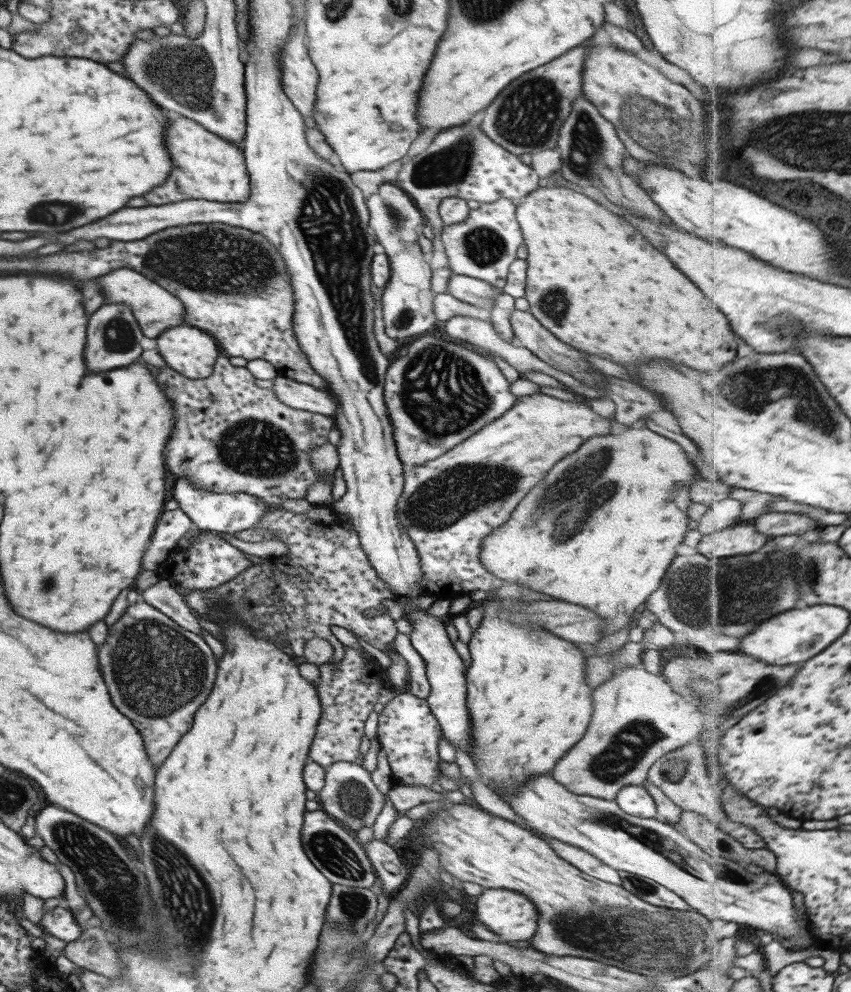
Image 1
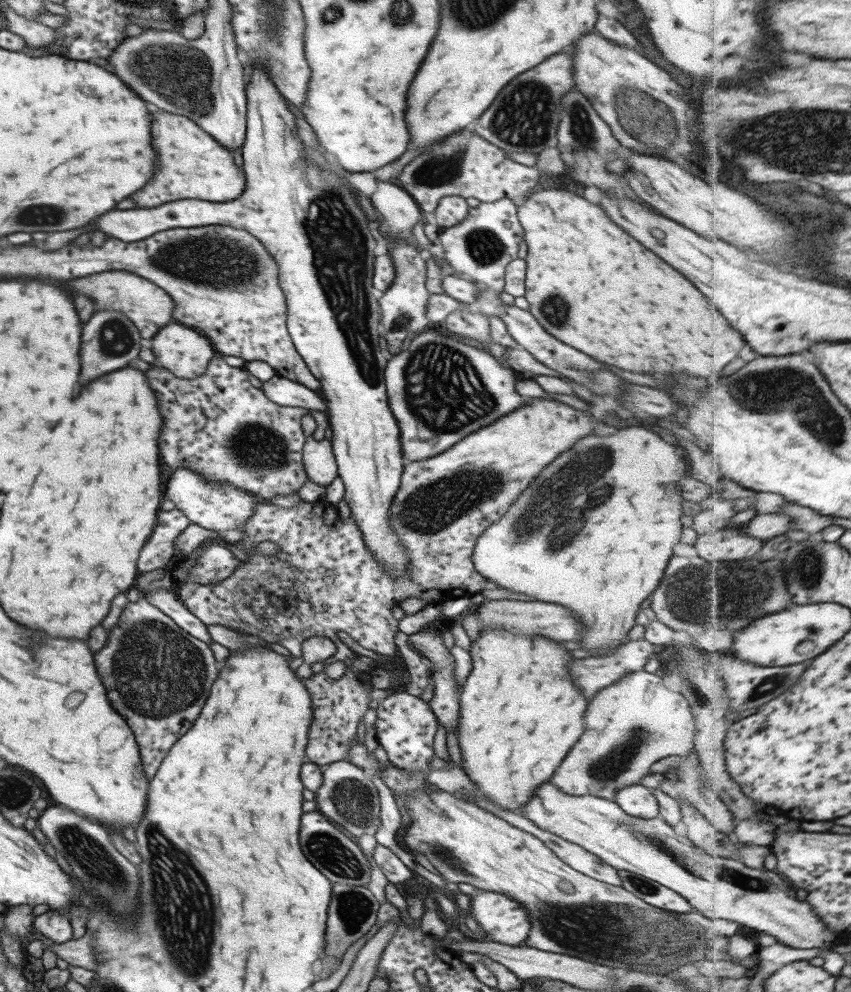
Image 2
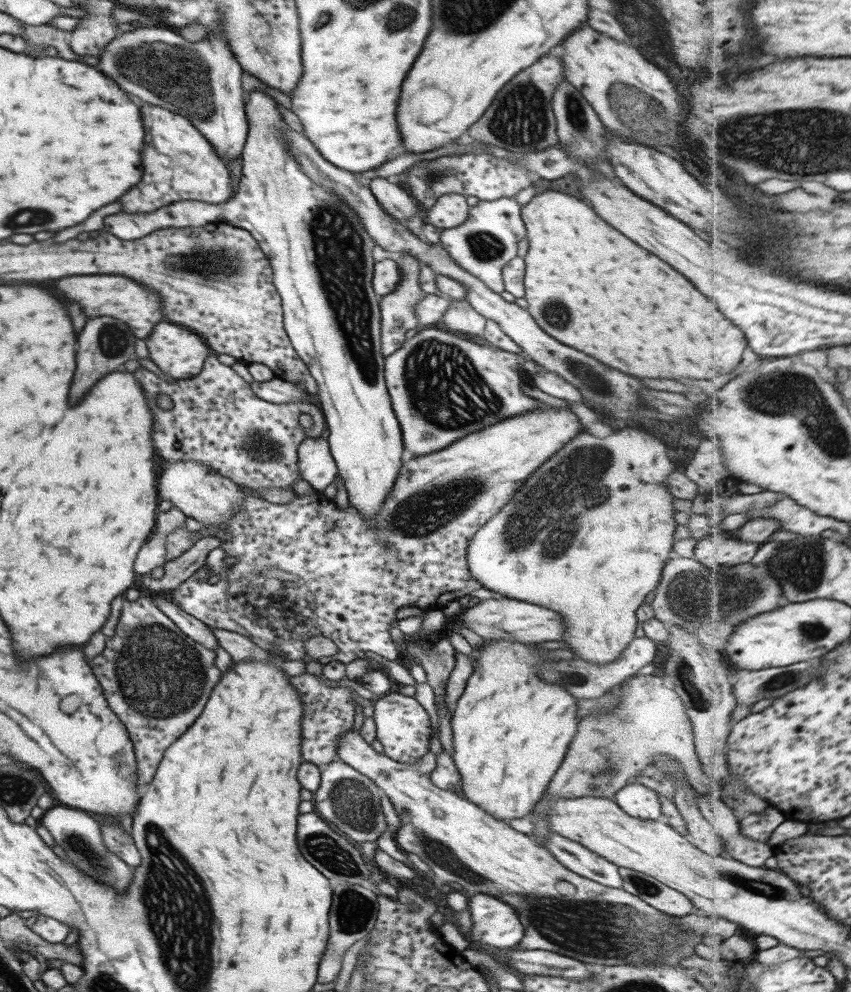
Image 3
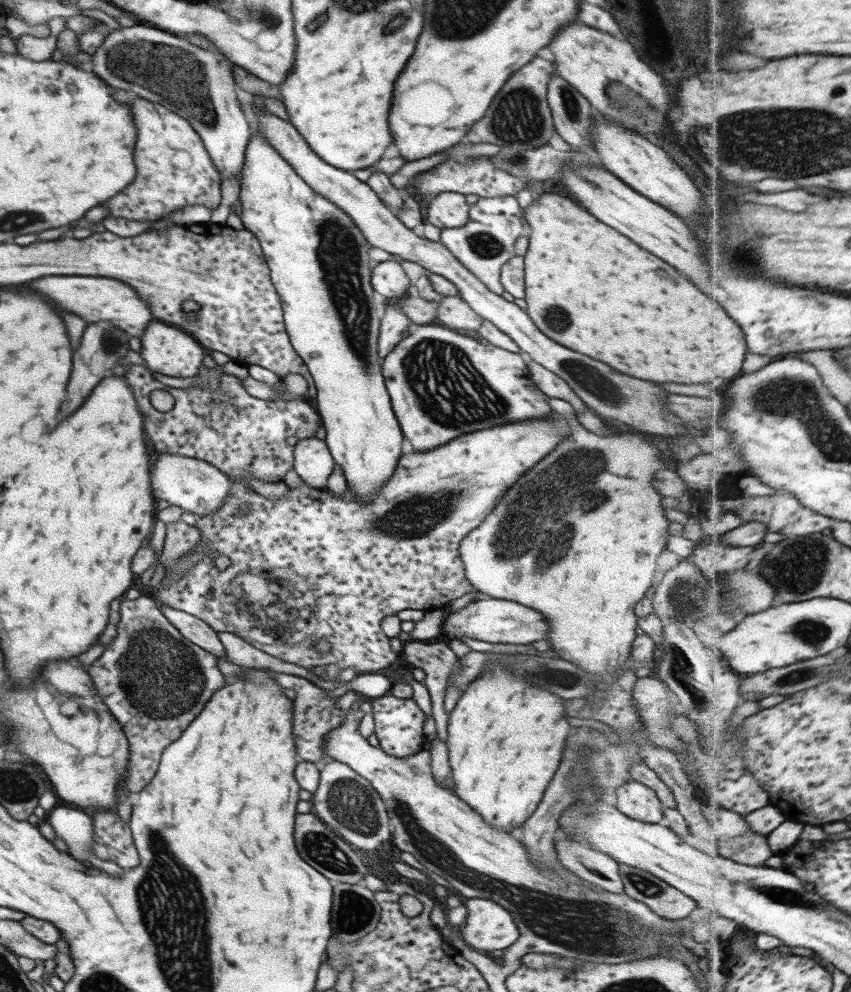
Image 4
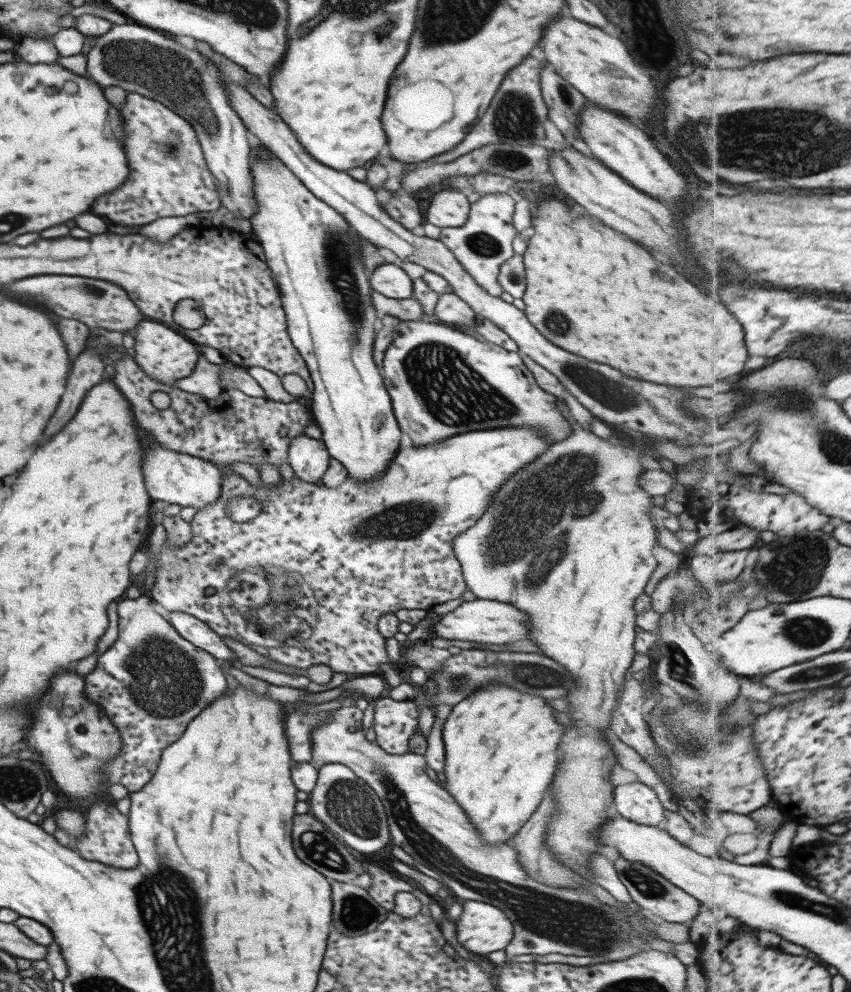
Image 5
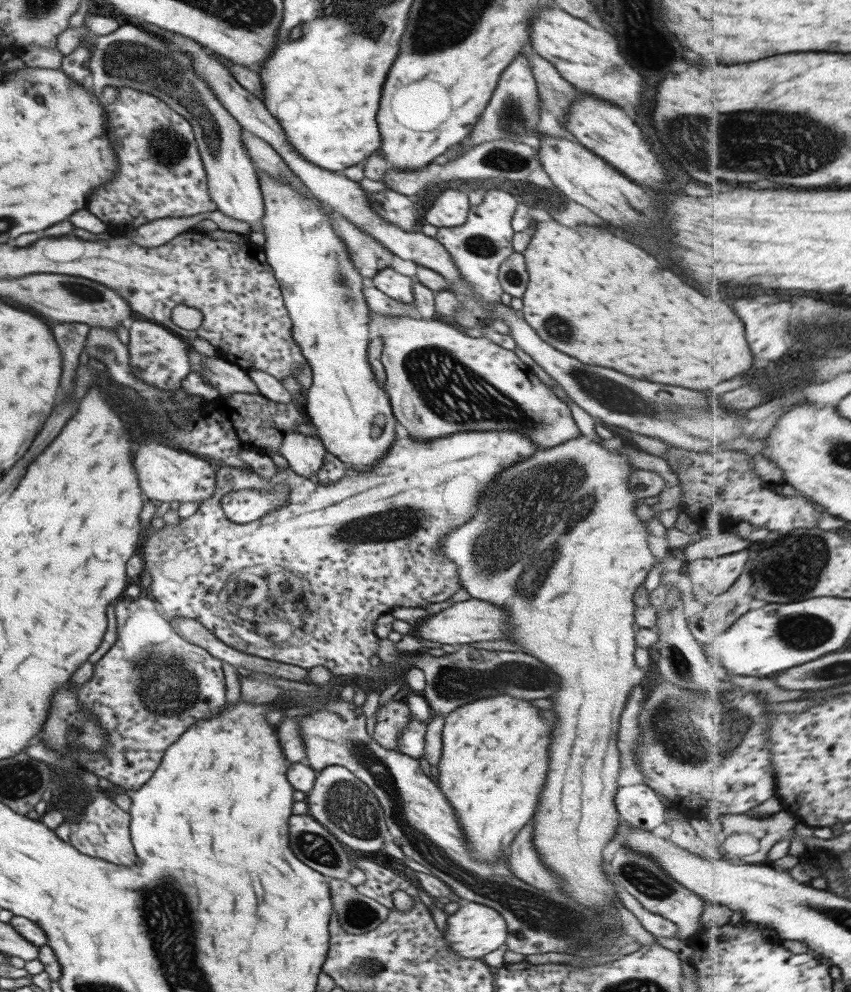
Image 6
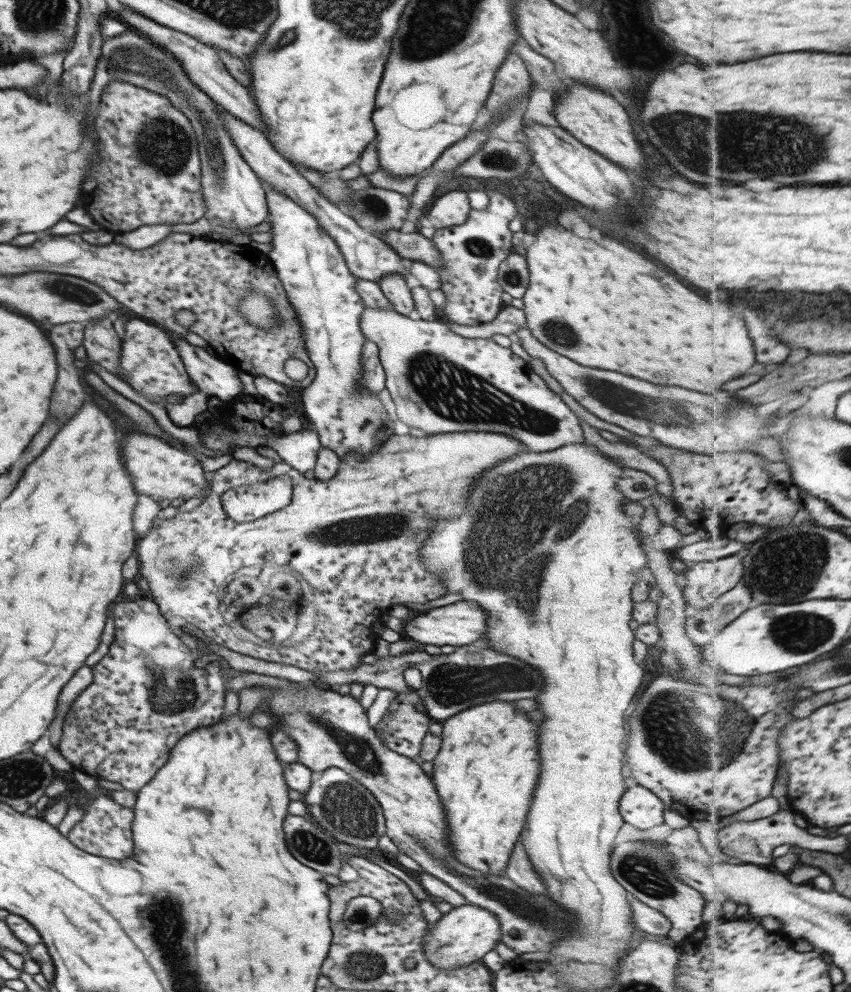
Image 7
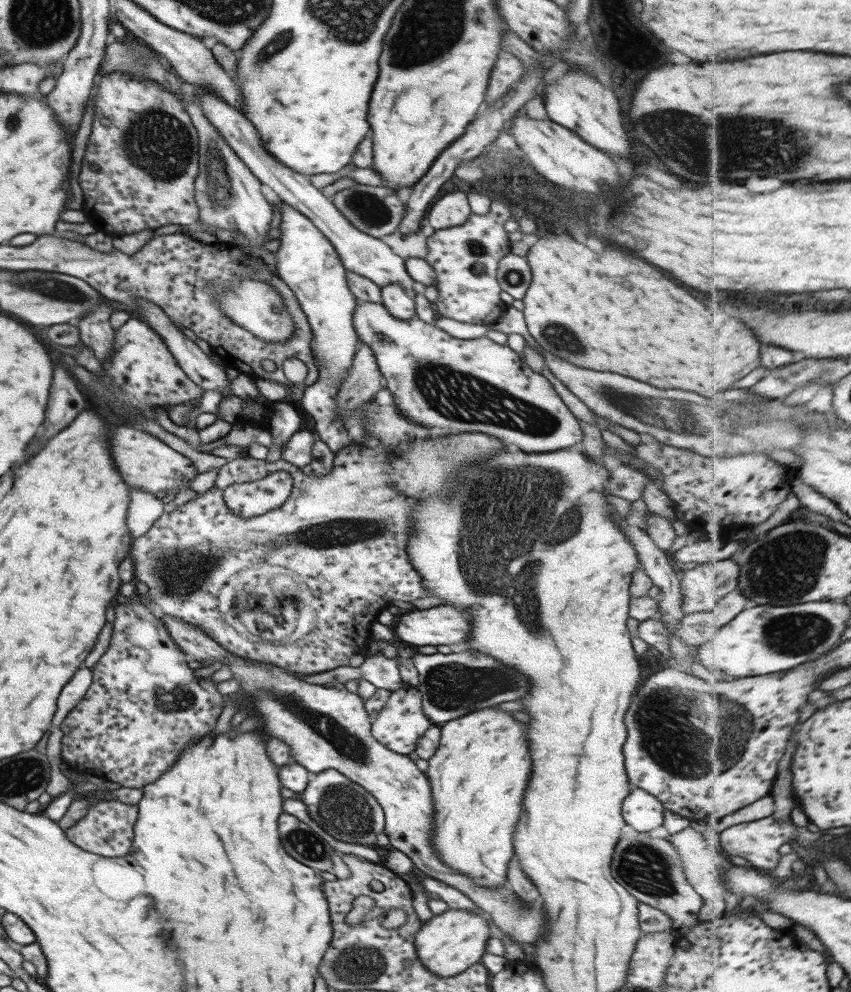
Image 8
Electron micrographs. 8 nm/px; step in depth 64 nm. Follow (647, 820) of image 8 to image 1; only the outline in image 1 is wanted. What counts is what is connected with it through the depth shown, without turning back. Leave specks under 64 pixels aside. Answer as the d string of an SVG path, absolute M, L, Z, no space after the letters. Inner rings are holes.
M642 785L621 787L614 801L624 813L641 818L657 817L655 803Z

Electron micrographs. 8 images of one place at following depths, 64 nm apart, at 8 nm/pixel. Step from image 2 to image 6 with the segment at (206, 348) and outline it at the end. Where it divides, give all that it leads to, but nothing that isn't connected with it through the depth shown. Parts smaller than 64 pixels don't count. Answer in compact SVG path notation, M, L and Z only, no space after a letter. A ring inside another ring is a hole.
M135 320L128 325L129 342L127 352L129 354L129 370L133 376L141 378L145 384L169 390L181 391L181 380L190 372L189 368L189 344L184 339L175 335L162 325L152 321Z

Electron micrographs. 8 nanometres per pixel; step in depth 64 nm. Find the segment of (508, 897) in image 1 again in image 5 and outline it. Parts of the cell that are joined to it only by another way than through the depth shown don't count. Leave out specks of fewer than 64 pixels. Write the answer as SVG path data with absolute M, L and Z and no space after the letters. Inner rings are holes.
M479 900L460 901L461 915L454 921L458 944L475 957L505 949L512 938L513 926L502 910Z

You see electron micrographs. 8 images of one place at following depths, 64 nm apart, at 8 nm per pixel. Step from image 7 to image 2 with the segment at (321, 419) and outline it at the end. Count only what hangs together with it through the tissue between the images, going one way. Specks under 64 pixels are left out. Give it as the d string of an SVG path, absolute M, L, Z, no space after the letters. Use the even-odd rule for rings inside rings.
M251 66L251 73L248 83L244 86L244 91L246 94L246 130L244 140L240 147L242 156L241 168L245 174L245 187L243 187L243 191L241 191L239 197L222 204L195 199L175 200L175 202L161 204L161 206L149 208L149 210L143 210L143 208L141 208L141 210L115 210L115 212L105 212L105 214L101 214L101 216L97 218L97 228L99 228L101 232L105 232L107 236L113 236L113 238L117 238L117 240L121 240L121 242L130 243L170 228L225 225L246 230L263 244L265 250L273 256L273 261L277 264L277 270L279 270L279 272L277 272L277 286L281 288L283 298L285 298L285 305L287 306L287 311L285 311L285 326L291 338L291 342L293 342L297 354L301 356L311 374L315 376L319 384L321 384L317 392L323 396L325 406L327 406L325 414L327 415L328 424L333 434L330 440L333 452L332 456L336 462L336 474L341 479L343 487L345 487L343 500L346 501L347 507L349 507L350 517L355 520L357 527L362 533L363 543L365 543L365 547L373 553L373 557L375 557L379 563L383 563L383 567L385 567L387 573L391 573L391 575L395 575L395 577L401 577L401 575L409 573L409 566L407 566L409 558L407 558L407 552L405 552L403 544L399 542L399 538L392 532L392 529L388 528L386 517L387 511L389 511L389 507L391 507L390 501L393 499L400 484L403 460L401 460L401 447L399 447L399 427L397 427L397 421L393 418L389 410L387 393L385 392L384 386L384 368L388 355L379 347L379 336L381 335L380 309L378 308L377 298L373 296L372 287L372 265L374 264L373 248L375 248L375 240L371 232L367 229L367 216L363 214L363 210L359 208L359 204L353 202L353 200L355 200L355 194L351 196L349 190L347 190L349 186L347 186L343 180L339 180L339 176L335 176L335 174L331 174L331 172L325 172L325 170L317 170L317 168L309 162L309 158L307 158L307 154L305 154L305 150L303 150L305 145L301 141L301 138L299 138L297 130L295 130L294 116L287 109L285 98L281 96L281 94L277 92L277 88L271 84L269 76L267 76L261 68Z

